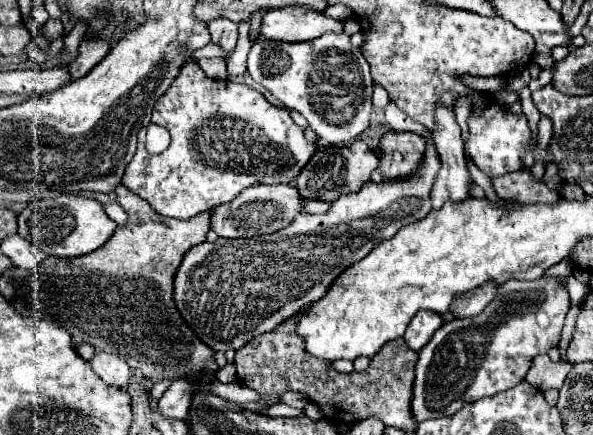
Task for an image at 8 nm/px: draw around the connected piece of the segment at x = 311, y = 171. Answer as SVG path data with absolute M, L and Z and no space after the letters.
M353 141L349 145L319 143L317 153L309 159L305 169L297 177L297 189L303 199L333 201L345 193L357 193L365 183L371 181L371 173L377 169L377 153L365 141Z

